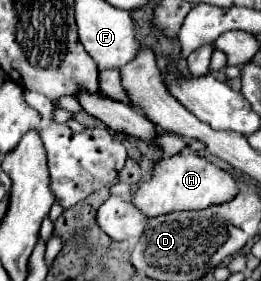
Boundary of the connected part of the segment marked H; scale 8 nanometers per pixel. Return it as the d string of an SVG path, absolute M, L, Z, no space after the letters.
M175 154L171 158L161 158L159 162L155 162L151 178L135 186L131 202L135 202L135 208L139 208L143 216L153 218L177 210L201 210L211 204L221 204L231 200L231 196L235 196L237 192L237 182L229 172L209 164L205 158L197 154Z

